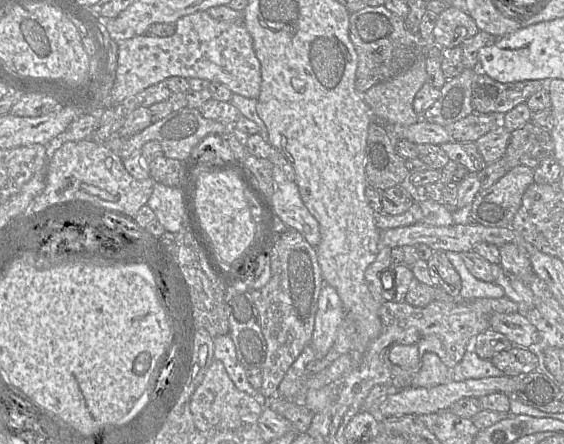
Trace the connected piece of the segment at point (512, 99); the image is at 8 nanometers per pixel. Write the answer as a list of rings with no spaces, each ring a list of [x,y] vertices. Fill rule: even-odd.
[[[475,70],[472,81],[473,113],[503,116],[515,106],[526,101],[542,88],[541,80],[510,83],[498,82],[482,71]]]

